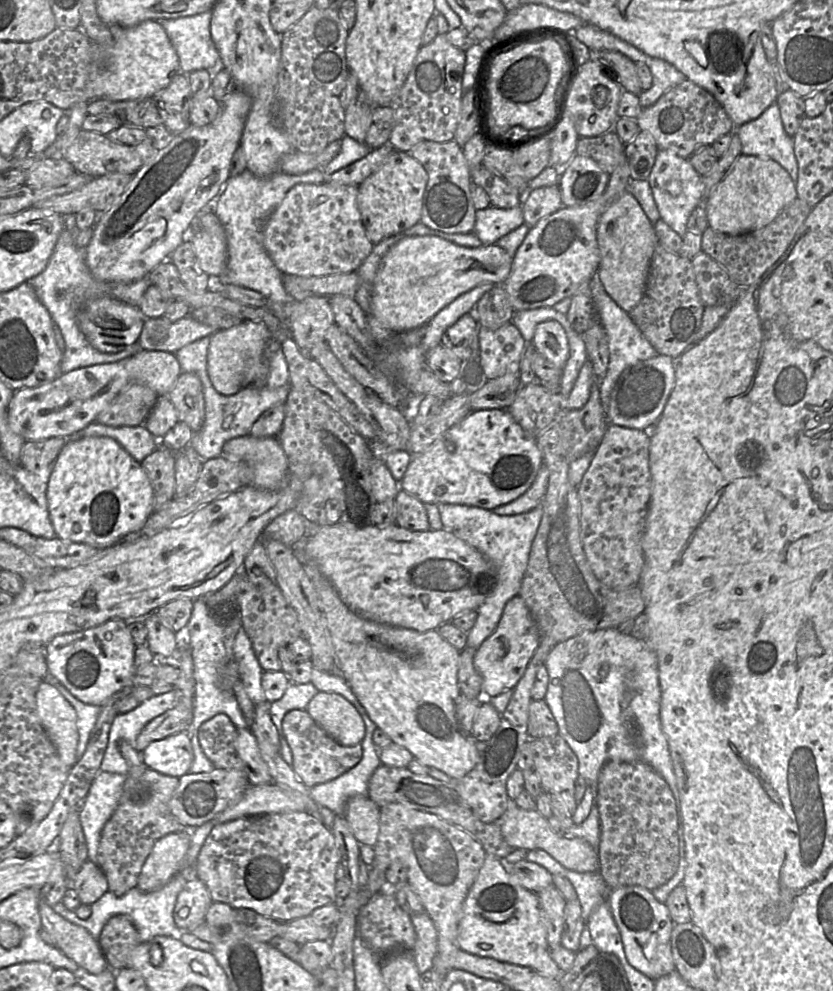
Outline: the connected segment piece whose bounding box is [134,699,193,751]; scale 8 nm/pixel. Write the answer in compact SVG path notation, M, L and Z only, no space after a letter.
M177 700L174 707L152 719L142 729L136 739L136 748L143 751L152 741L186 730L193 719L193 701Z

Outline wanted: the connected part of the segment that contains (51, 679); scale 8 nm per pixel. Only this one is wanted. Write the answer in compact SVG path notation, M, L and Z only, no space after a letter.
M47 672L44 682L50 683L51 685L55 686L67 699L67 701L70 702L70 704L76 711L77 728L79 734L76 754L79 760L86 749L90 734L101 711L101 706L82 702L49 672Z

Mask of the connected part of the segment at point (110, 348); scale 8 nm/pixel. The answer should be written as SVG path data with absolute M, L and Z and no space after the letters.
M103 296L84 304L79 311L78 322L81 331L93 348L102 353L114 354L138 341L145 318L137 306L114 297Z

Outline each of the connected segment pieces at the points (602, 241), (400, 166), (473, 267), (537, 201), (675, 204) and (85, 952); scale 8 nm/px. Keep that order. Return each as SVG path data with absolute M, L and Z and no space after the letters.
M629 191L609 206L597 223L598 275L609 296L626 312L630 312L645 293L651 259L658 244L653 225Z
M392 150L381 167L358 186L358 209L366 237L373 245L420 222L427 182L426 170L414 157Z
M437 236L403 237L384 254L377 270L372 291L372 310L375 318L395 332L421 327L459 295L486 282L503 284L508 278L513 257L496 244L477 248L459 246Z
M559 185L528 189L525 195L521 195L521 206L525 224L535 226L540 219L563 207Z
M658 150L655 163L647 180L660 213L660 218L682 238L687 233L687 222L692 211L703 203L705 185L689 159L669 150Z
M43 898L39 912L42 929L50 935L52 945L66 957L91 974L100 974L108 968L98 941L84 927L61 917Z

